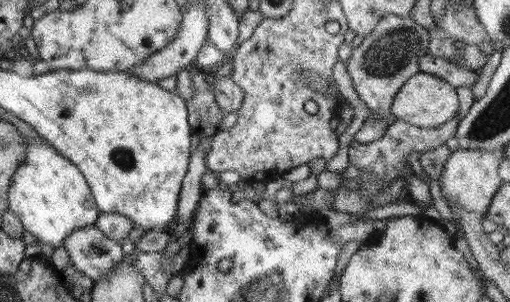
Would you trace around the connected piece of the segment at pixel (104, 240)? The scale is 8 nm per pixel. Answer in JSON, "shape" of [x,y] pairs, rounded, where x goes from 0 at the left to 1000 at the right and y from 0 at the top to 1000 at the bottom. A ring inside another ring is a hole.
{"shape":[[[188,745],[135,772],[124,798],[124,821],[137,848],[139,877],[184,934],[200,924],[245,844],[241,818],[208,785]]]}

